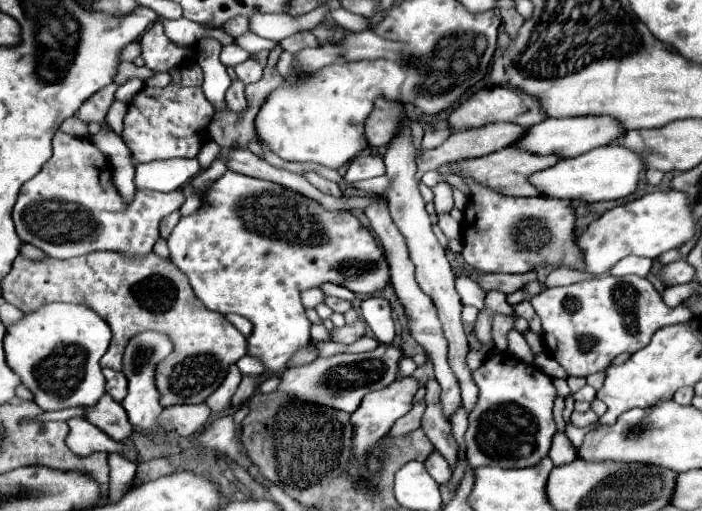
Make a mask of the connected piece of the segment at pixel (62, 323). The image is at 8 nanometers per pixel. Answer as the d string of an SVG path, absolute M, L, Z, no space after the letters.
M52 303L24 315L4 335L8 367L34 393L34 403L44 411L66 407L92 407L106 393L100 359L110 343L110 327L90 307Z

